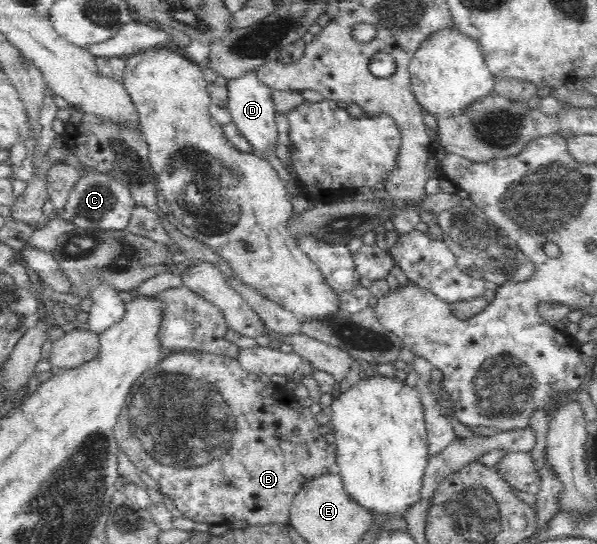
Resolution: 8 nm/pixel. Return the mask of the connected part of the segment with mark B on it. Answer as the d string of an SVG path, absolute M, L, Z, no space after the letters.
M175 352L175 355L165 354L161 361L151 369L147 369L141 377L137 378L135 385L129 390L124 409L121 411L116 425L114 437L119 447L132 461L134 467L146 471L159 485L159 491L167 495L177 512L196 522L208 524L223 524L232 521L244 520L250 524L281 524L288 525L290 519L290 507L295 496L301 488L312 479L325 474L325 469L335 463L335 447L331 446L323 434L320 425L314 419L309 408L302 407L295 397L295 417L291 417L293 409L285 403L285 389L279 393L279 397L273 397L275 388L273 383L261 381L258 375L247 373L237 364L235 358L229 358L211 353Z

